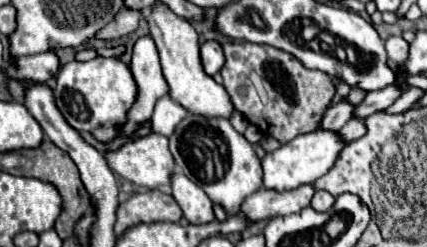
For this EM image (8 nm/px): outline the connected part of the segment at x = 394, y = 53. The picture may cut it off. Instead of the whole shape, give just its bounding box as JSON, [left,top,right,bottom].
[385,37,409,63]

